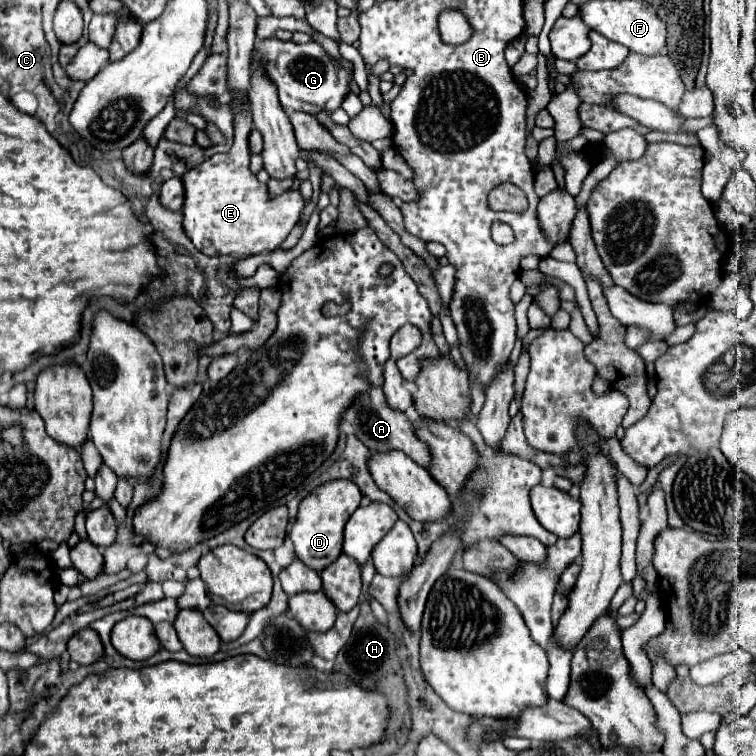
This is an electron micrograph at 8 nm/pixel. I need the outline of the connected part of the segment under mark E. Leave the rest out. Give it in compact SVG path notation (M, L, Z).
M235 2L229 6L229 108L233 112L233 146L225 154L215 154L211 160L191 168L183 174L185 184L185 204L183 204L183 228L197 250L207 256L255 256L271 252L283 244L289 232L299 222L305 208L305 198L299 190L285 190L281 196L271 198L267 184L259 182L249 170L249 132L251 132L251 110L247 100L251 60L255 50L255 18L257 14L245 2Z

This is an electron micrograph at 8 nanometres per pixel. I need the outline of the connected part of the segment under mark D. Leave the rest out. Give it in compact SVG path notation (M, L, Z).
M351 480L325 482L325 484L317 486L309 496L303 498L289 536L295 546L297 558L305 566L321 572L323 568L327 568L327 564L337 560L337 556L341 554L345 522L359 508L359 502L361 502L361 492Z

